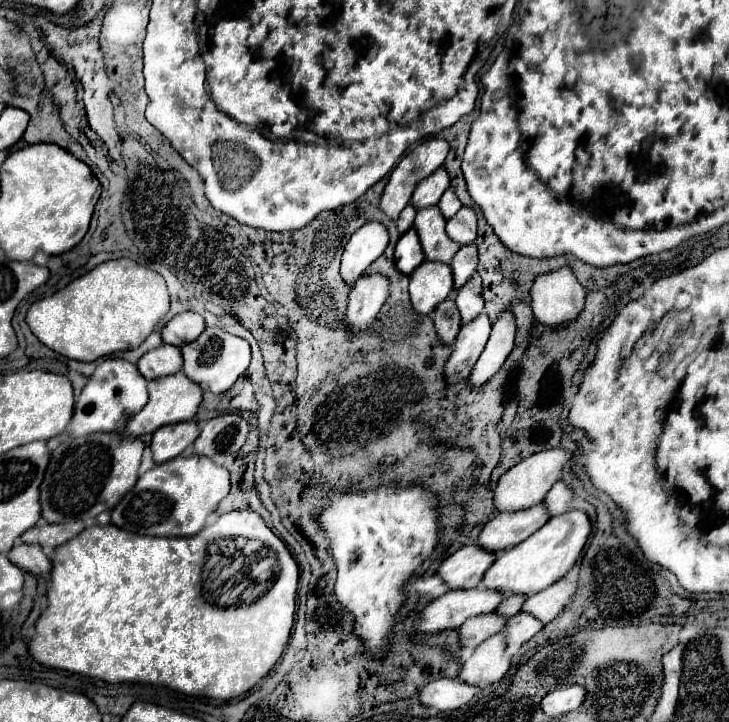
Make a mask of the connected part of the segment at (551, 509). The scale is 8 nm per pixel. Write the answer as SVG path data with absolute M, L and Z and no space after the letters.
M562 481L554 483L554 487L548 491L548 495L544 499L544 505L546 505L550 517L560 515L564 511L574 511L574 509L580 509L580 511L586 511L586 513L596 513L596 509L590 503L576 497Z

